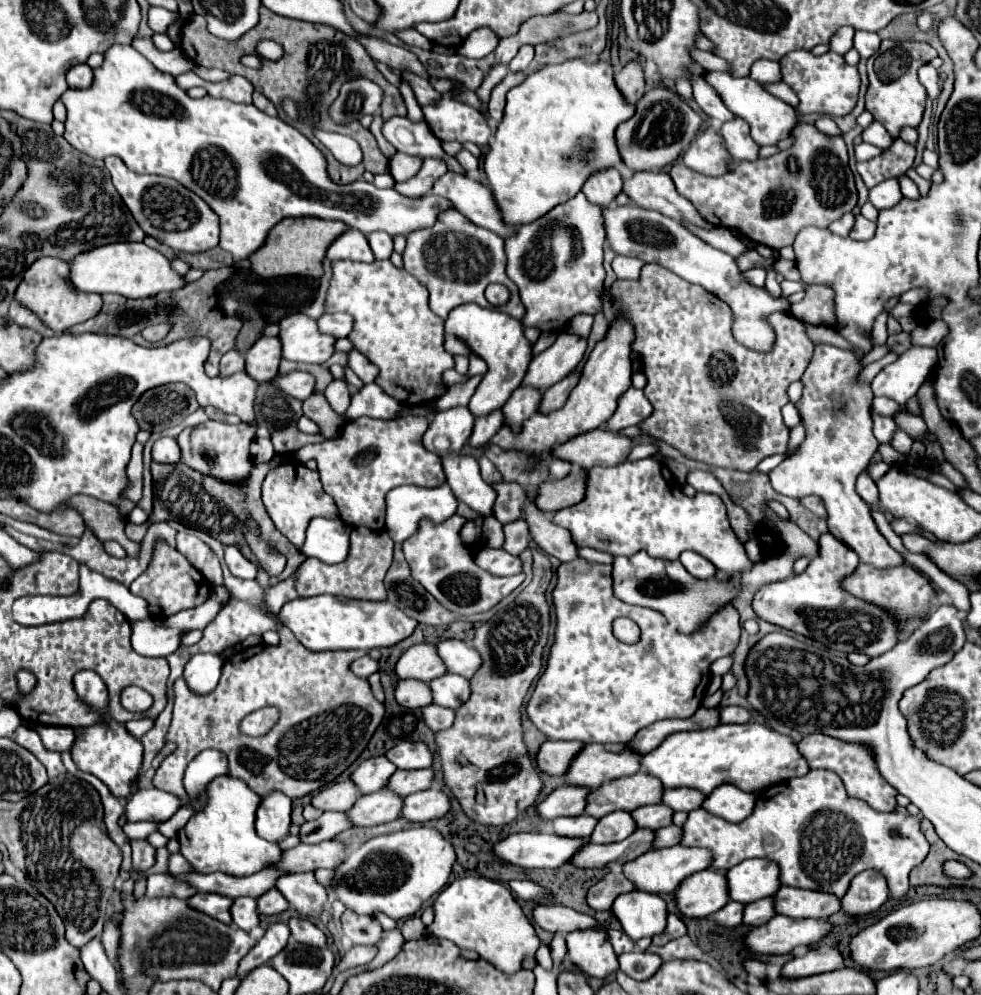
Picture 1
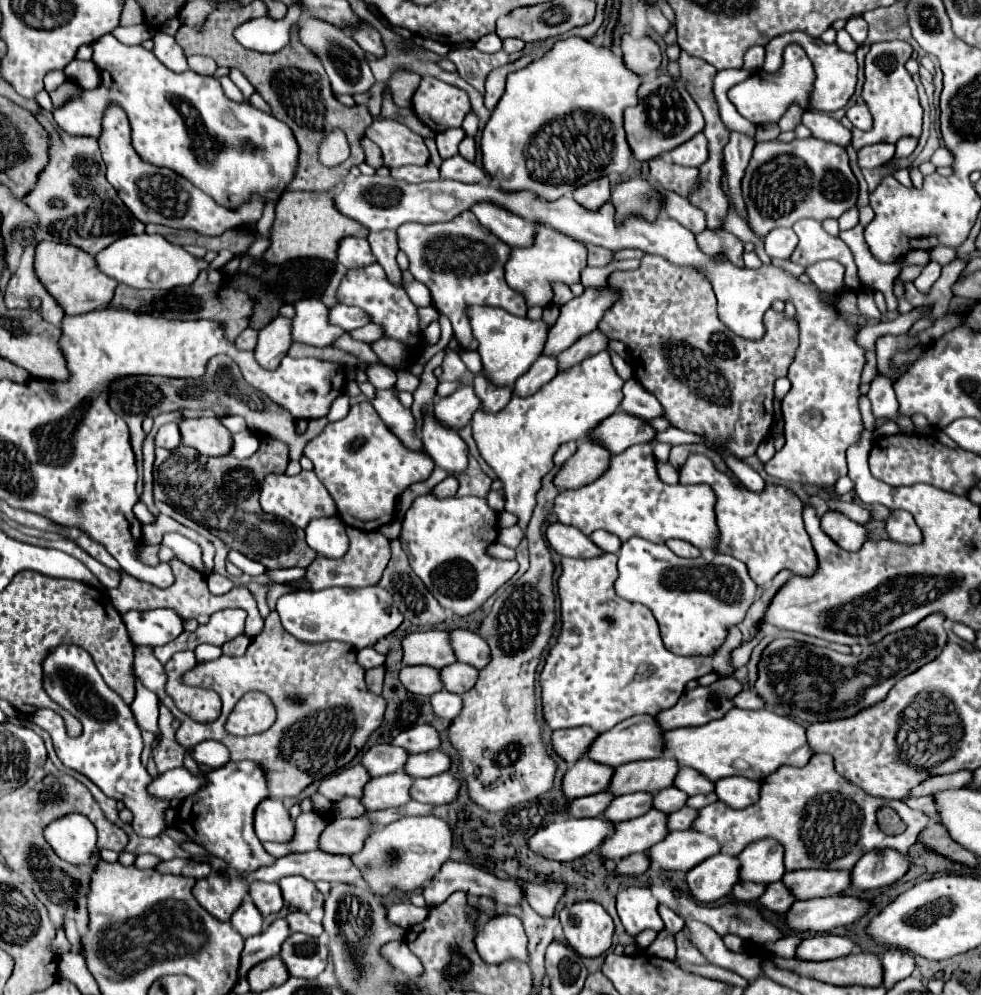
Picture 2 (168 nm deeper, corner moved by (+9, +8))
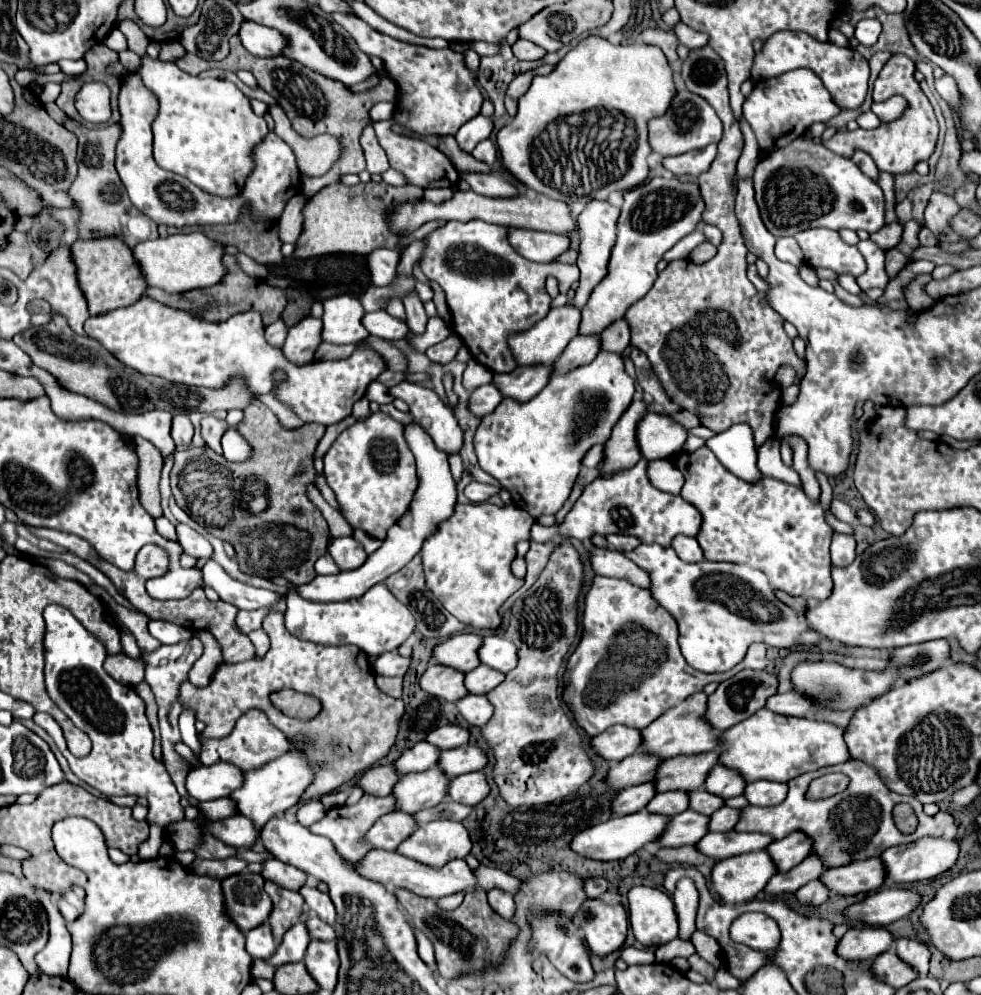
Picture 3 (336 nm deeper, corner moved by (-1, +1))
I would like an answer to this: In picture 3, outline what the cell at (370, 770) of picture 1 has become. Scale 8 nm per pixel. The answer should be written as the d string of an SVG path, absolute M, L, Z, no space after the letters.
M425 741L417 743L413 749L407 749L395 763L395 771L399 775L407 775L411 771L425 771L429 767L433 767L439 759L439 749L427 745Z

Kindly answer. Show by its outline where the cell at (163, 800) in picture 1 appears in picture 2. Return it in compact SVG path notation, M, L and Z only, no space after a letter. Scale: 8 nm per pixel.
M185 766L173 768L161 776L157 776L149 784L149 794L157 798L167 798L167 800L183 800L191 794L195 794L201 786L205 786L205 774L193 774Z

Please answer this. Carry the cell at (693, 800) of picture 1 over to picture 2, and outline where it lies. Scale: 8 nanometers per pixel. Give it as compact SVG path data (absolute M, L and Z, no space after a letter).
M681 766L677 778L675 778L675 786L683 792L687 792L689 796L695 794L709 794L713 792L715 782L709 782L709 778L697 774L697 770L689 770L687 766Z

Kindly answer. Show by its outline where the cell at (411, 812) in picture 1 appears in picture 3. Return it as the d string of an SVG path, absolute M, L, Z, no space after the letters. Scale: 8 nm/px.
M467 773L453 777L447 787L447 799L461 805L477 805L489 793L489 785L483 773Z

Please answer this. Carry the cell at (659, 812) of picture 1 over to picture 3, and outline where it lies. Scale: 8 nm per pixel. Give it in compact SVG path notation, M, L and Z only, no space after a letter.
M695 789L689 793L689 809L697 811L697 813L703 813L709 817L719 807L723 807L721 797L713 797L711 793L707 793L703 789Z

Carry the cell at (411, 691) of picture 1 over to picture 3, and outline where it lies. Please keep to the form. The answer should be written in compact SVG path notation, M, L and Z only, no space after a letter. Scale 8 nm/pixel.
M429 665L427 671L421 675L419 685L425 693L445 699L445 701L459 701L459 697L467 695L463 685L463 673L457 669L447 669L443 665Z

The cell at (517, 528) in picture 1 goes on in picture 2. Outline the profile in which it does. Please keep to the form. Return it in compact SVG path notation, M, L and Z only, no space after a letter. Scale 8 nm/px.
M607 350L585 358L577 366L563 370L551 382L541 386L531 396L513 396L505 410L489 414L481 408L473 386L461 386L451 396L435 402L435 416L455 430L469 424L473 416L473 440L481 458L495 470L505 490L505 510L519 516L519 526L527 528L527 522L537 504L537 492L541 490L543 476L553 468L553 456L563 442L587 440L589 434L611 416L623 398L623 378L615 372Z

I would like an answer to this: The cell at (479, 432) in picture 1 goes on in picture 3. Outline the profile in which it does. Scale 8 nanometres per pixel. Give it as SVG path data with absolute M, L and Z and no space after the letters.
M543 365L517 367L509 373L493 373L493 385L499 389L503 397L523 403L535 397L547 385L549 377L551 377L551 369Z

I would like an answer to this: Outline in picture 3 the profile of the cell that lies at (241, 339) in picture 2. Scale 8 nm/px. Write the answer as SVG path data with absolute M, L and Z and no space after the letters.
M277 319L273 325L269 325L269 327L265 329L265 339L267 339L267 343L273 345L273 347L281 347L283 341L285 341L285 335L287 335L287 327L283 325L281 319Z

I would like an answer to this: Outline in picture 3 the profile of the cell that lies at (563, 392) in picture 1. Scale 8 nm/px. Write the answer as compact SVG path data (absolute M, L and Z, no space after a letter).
M623 319L615 321L601 333L601 351L611 351L621 355L627 345L629 345L629 329Z

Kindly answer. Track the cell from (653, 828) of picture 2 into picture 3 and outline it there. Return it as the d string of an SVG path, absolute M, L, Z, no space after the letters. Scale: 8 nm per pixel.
M687 809L669 817L665 831L655 841L659 847L683 847L695 845L707 833L707 817Z

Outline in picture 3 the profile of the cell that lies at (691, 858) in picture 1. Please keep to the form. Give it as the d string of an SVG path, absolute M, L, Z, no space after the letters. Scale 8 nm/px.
M707 833L695 847L709 859L727 859L755 849L765 849L773 839L761 833Z

